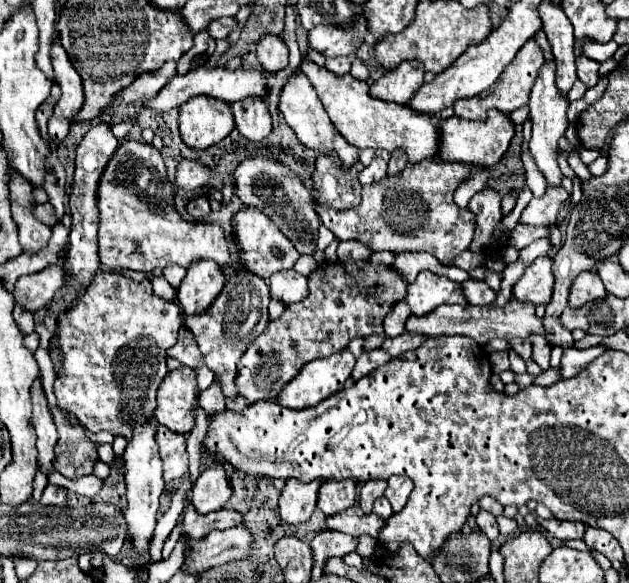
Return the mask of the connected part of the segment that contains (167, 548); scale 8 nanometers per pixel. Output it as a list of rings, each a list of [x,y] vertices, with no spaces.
[[[181,515],[175,526],[175,529],[171,531],[171,535],[169,535],[169,539],[167,539],[167,541],[165,541],[165,545],[163,545],[163,559],[167,559],[167,557],[171,555],[171,551],[173,551],[173,547],[175,547],[175,543],[177,543],[177,539],[179,539],[179,535],[181,535]]]

